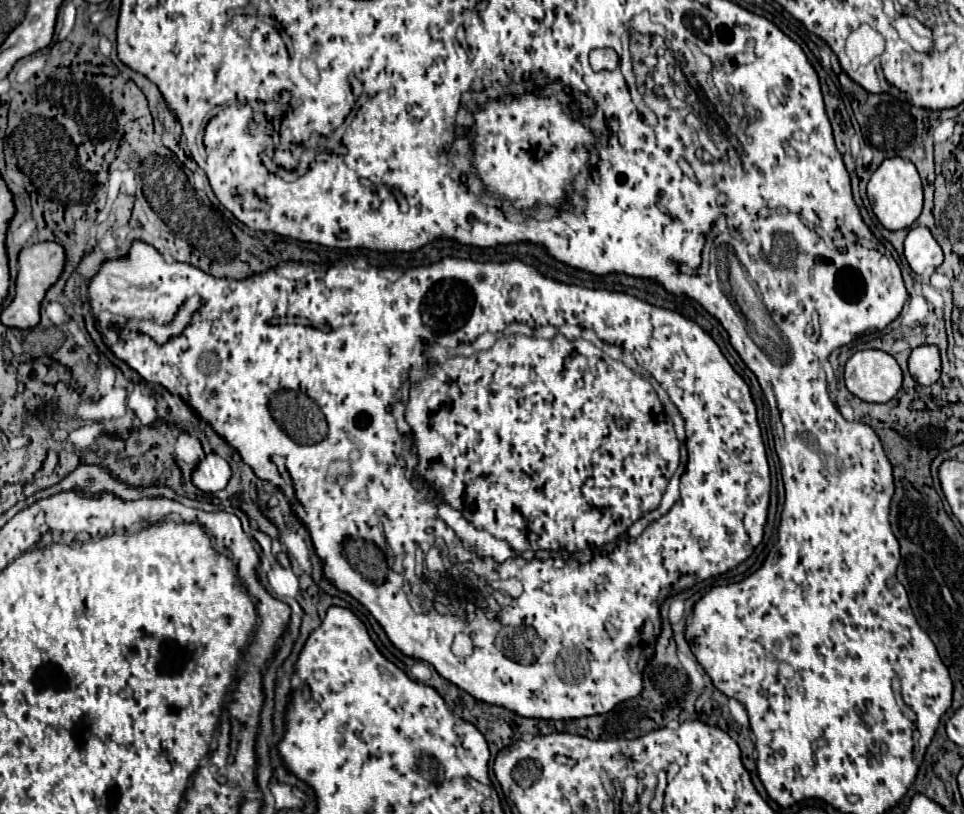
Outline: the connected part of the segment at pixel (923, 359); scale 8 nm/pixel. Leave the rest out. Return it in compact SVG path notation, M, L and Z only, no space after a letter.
M918 346L912 350L910 360L908 360L908 368L912 378L922 384L934 384L940 378L940 354L936 346Z

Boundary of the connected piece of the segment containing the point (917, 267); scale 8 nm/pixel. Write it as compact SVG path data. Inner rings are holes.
M916 226L908 232L904 240L904 256L916 274L924 274L930 268L938 268L944 260L942 248L932 238L926 226Z

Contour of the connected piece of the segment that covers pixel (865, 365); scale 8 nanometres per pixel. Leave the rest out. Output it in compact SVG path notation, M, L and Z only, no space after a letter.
M880 350L856 352L846 362L846 388L864 402L884 404L892 400L902 386L898 362Z

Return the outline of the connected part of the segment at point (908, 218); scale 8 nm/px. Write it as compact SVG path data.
M898 156L884 160L868 182L868 202L870 202L872 212L876 214L878 222L886 230L910 228L916 222L916 218L920 216L922 202L924 202L922 182L920 182L916 166L910 160L902 160Z

